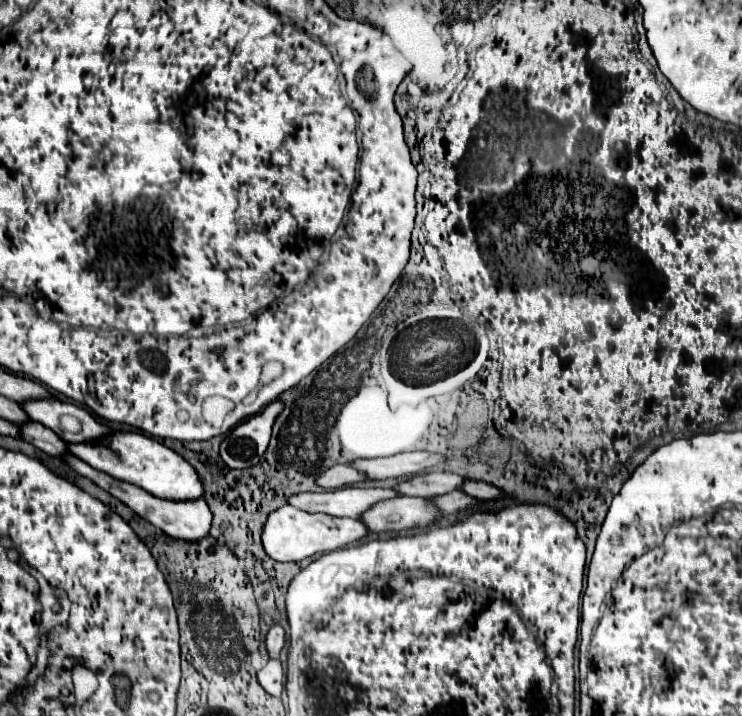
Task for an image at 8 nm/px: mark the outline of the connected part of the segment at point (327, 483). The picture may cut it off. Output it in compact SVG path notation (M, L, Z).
M334 465L326 473L318 477L318 483L324 489L338 489L346 485L356 485L356 483L366 483L370 481L362 471L350 467L350 465Z

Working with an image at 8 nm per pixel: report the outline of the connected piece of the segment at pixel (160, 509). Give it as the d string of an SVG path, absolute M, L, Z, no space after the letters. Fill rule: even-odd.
M78 457L76 459L64 459L64 463L68 463L68 467L72 467L82 477L88 477L90 481L94 481L98 487L102 487L112 497L116 497L118 501L122 501L124 505L128 505L136 515L140 515L142 519L146 519L148 523L152 523L156 529L160 529L164 535L168 535L172 539L200 541L200 539L208 537L208 533L210 533L210 527L212 527L212 511L210 511L210 507L208 507L208 503L204 499L196 499L196 501L168 501L168 499L160 499L160 497L150 495L142 487L130 485L126 481L114 479L114 477L110 477L106 473L100 473L100 471L92 469L88 463L84 463Z

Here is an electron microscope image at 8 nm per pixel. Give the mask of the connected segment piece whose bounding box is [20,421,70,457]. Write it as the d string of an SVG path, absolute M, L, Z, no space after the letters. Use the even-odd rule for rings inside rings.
M30 421L26 425L20 427L20 433L22 433L22 439L32 443L34 447L42 449L44 453L52 455L52 457L64 457L68 455L68 445L50 429L46 429L44 425L36 423L36 421Z

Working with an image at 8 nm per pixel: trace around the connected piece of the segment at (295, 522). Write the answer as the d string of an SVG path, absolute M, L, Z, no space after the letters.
M284 505L278 511L270 513L264 533L262 533L262 543L264 543L266 553L276 561L302 561L312 555L322 555L322 553L342 549L350 543L360 541L368 533L370 529L360 519L330 517L326 513L308 513L298 507Z

